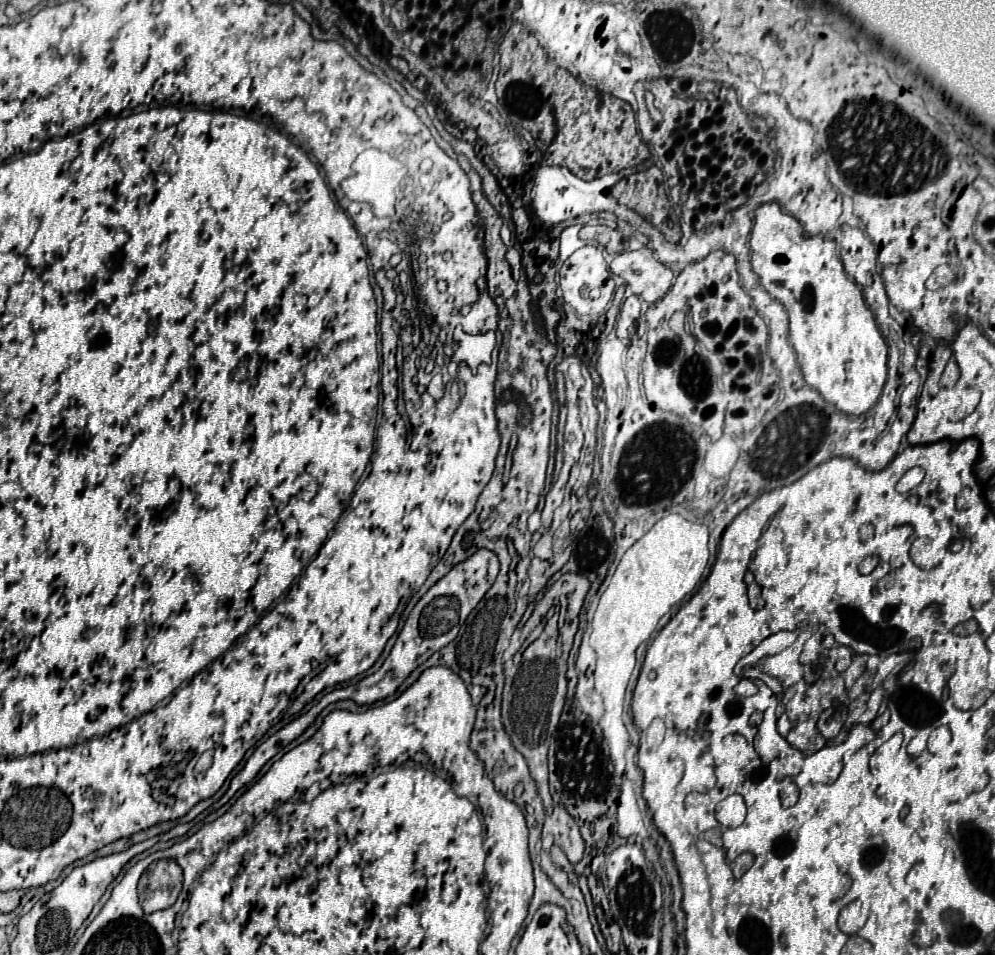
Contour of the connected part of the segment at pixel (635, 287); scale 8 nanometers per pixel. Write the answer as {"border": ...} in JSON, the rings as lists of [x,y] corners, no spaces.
{"border":[[[650,249],[624,251],[614,257],[610,269],[614,275],[626,281],[626,285],[634,291],[634,295],[640,297],[640,301],[648,305],[662,299],[674,281],[674,273],[656,261]]]}

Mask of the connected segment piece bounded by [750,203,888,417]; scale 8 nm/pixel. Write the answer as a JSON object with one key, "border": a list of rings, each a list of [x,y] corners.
{"border":[[[766,203],[754,213],[750,251],[752,267],[758,273],[760,283],[786,307],[790,315],[790,343],[798,355],[804,381],[838,411],[852,417],[868,413],[878,403],[886,383],[888,345],[876,327],[876,319],[868,309],[860,287],[844,273],[836,241],[826,237],[806,237],[800,223],[784,213],[778,203]]]}

